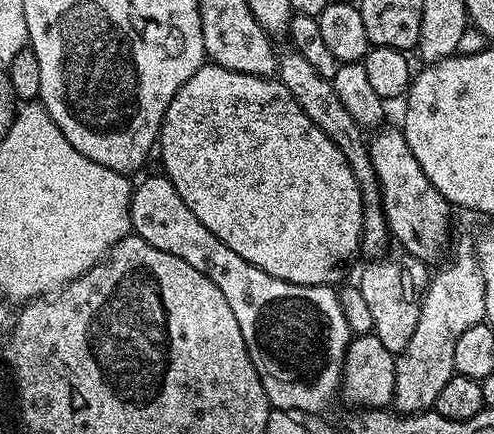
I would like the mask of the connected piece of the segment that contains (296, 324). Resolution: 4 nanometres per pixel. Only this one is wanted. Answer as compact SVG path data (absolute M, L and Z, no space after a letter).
M162 173L151 175L143 179L131 193L131 231L141 236L149 245L156 249L165 249L165 253L173 253L173 257L181 257L181 261L189 261L197 273L205 273L217 289L221 289L225 296L225 302L233 314L237 316L237 325L241 325L241 337L245 337L247 356L257 369L261 385L267 394L267 400L272 408L283 413L299 413L295 411L308 411L315 415L323 411L340 390L343 382L343 357L347 354L347 347L352 341L352 333L345 321L345 313L341 313L339 293L334 286L310 287L309 285L297 285L289 281L281 281L237 257L229 245L225 245L181 201L181 193L173 189L167 176Z

